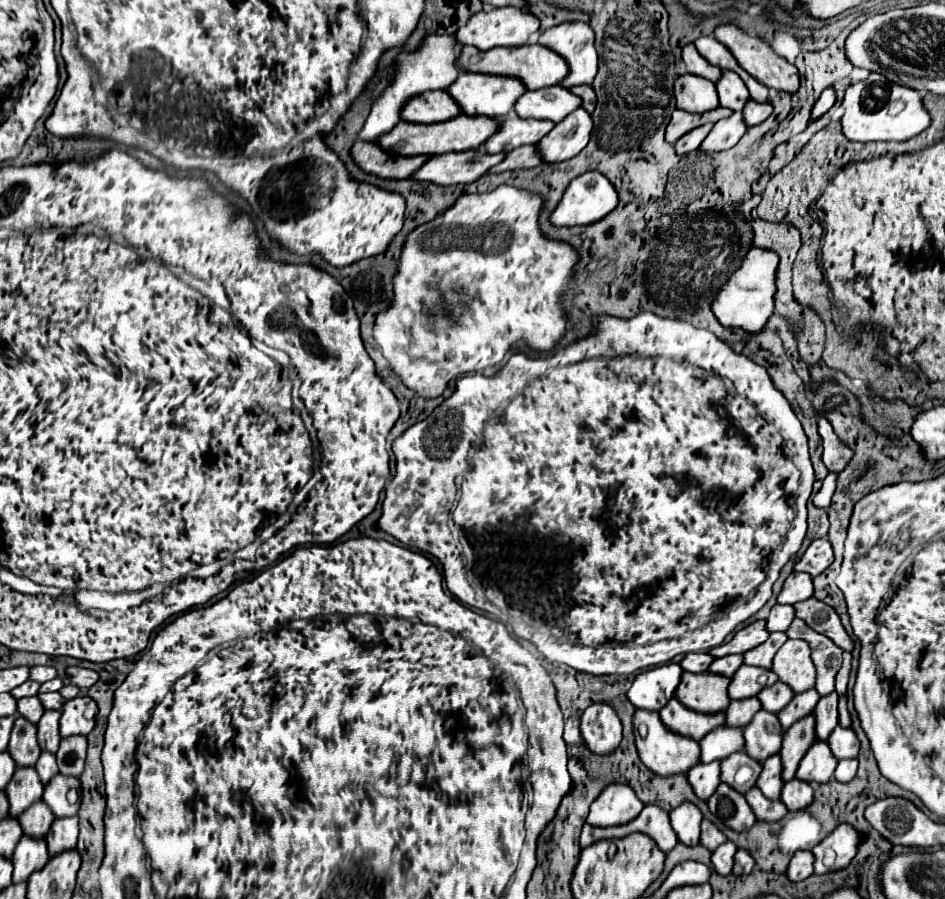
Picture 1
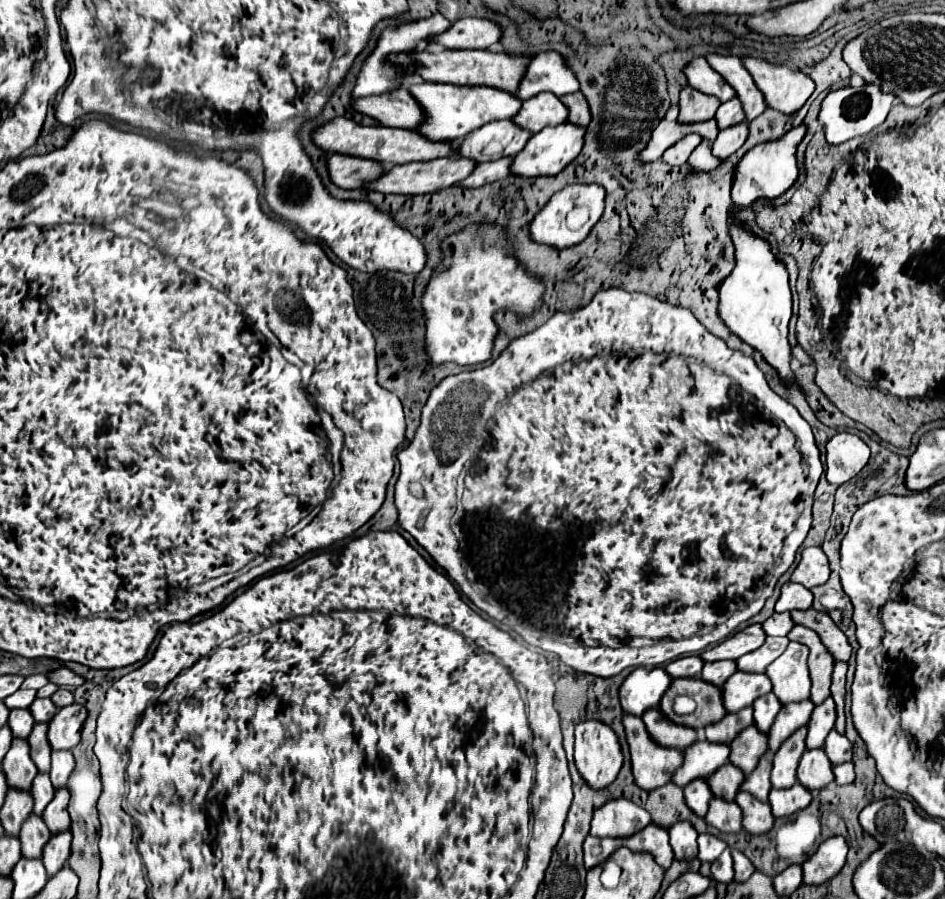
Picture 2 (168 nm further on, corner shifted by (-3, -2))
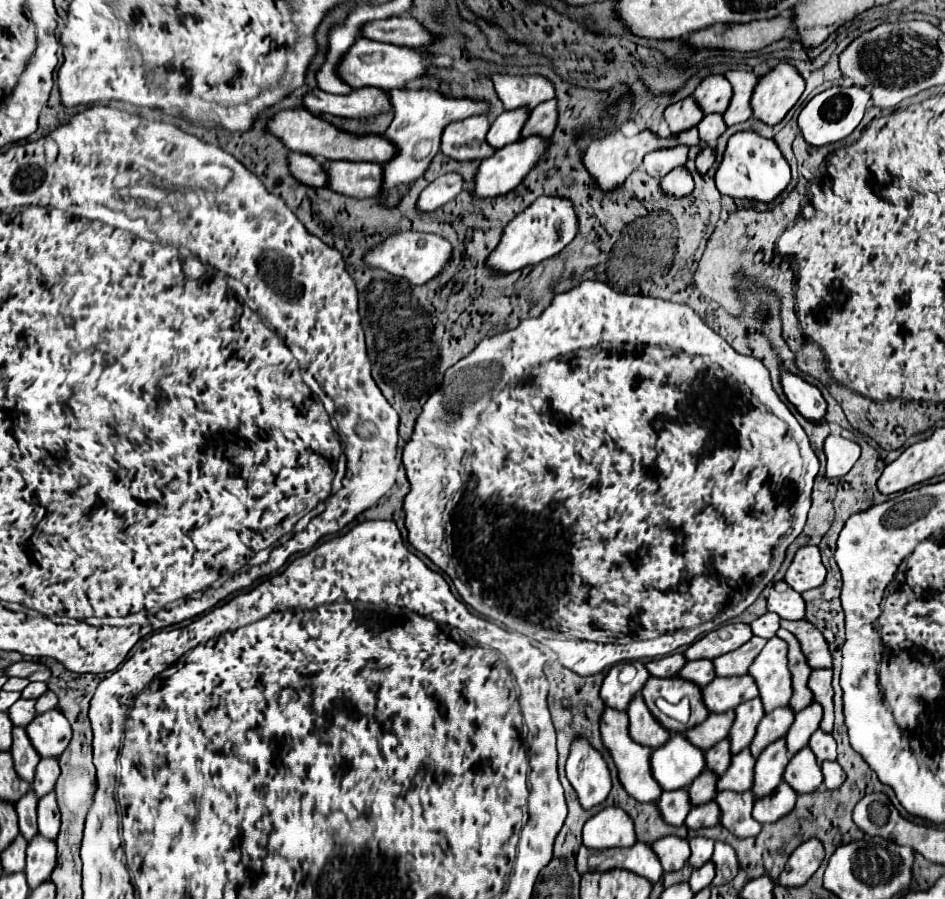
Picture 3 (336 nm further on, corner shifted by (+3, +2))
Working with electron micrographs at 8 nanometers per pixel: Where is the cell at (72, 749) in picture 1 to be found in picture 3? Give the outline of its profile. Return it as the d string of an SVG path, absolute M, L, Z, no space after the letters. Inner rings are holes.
M53 757L41 759L37 765L37 773L35 779L31 783L37 799L41 799L45 793L51 793L55 789L55 781L59 777L59 763Z

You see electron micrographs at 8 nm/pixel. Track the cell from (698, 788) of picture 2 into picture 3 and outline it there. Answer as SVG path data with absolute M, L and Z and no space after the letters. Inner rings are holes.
M687 789L663 791L659 799L659 813L663 821L667 821L667 825L673 825L673 827L683 825L689 809L691 809L691 803L687 797Z

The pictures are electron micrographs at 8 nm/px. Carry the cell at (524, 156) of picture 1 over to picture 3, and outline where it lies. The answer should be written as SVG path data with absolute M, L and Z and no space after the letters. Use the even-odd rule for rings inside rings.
M447 173L443 177L435 179L433 183L429 183L421 191L415 207L417 207L417 211L435 211L435 209L443 207L445 203L449 203L451 199L455 199L461 193L461 189L463 189L461 175Z

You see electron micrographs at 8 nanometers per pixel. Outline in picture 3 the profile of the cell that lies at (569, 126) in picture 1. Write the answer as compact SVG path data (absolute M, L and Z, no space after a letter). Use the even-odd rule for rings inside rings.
M529 137L523 141L515 141L515 143L499 149L495 155L483 159L481 165L477 167L477 173L475 173L473 197L487 199L487 197L497 197L497 195L503 195L503 193L509 193L511 189L515 189L515 185L519 185L523 181L523 177L535 167L535 163L539 161L539 157L547 149L547 145L549 145L549 139Z

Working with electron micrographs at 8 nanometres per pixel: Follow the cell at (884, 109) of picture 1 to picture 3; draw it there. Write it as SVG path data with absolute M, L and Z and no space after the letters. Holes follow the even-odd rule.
M831 87L815 95L799 113L799 129L803 139L813 147L823 147L827 143L835 143L849 137L863 119L863 113L869 103L871 95L863 87Z

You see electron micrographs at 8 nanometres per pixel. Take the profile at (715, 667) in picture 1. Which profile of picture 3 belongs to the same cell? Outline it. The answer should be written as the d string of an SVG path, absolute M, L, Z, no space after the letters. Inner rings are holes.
M701 659L701 661L687 661L681 669L681 673L677 673L677 677L685 679L685 681L691 681L695 685L699 685L701 689L705 685L709 685L713 679L715 679L715 671L713 671L713 663L707 661L707 659Z

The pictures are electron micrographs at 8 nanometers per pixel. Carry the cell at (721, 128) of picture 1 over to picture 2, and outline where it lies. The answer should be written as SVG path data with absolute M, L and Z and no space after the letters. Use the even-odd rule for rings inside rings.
M703 141L689 157L687 161L695 171L711 171L715 167L721 165L721 157L713 157L713 151L711 151L711 143L709 141Z

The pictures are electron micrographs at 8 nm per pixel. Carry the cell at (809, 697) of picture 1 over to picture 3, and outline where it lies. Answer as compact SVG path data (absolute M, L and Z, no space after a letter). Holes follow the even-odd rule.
M781 707L781 709L775 709L775 711L767 713L763 717L763 721L759 723L759 729L757 729L757 733L755 733L755 737L753 737L751 745L749 745L751 755L753 757L759 757L759 753L767 745L771 745L773 741L785 737L787 729L793 723L793 717L795 717L795 713L789 707Z

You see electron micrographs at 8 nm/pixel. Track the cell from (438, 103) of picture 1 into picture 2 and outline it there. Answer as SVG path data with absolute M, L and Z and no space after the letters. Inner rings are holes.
M397 89L393 93L377 97L355 99L353 109L381 121L381 125L387 127L417 129L425 121L425 111L407 89Z

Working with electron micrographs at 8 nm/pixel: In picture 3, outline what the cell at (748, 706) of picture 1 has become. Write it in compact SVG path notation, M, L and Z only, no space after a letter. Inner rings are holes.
M727 711L727 713L711 713L707 717L707 721L703 721L701 725L697 725L695 729L687 729L685 737L687 741L691 741L695 747L707 751L711 749L715 743L719 743L721 739L725 739L729 735L729 729L733 725L735 713Z

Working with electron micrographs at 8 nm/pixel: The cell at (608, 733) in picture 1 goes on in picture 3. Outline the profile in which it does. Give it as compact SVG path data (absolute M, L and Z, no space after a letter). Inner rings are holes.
M575 739L567 759L567 779L583 809L603 803L611 791L609 767L585 739Z

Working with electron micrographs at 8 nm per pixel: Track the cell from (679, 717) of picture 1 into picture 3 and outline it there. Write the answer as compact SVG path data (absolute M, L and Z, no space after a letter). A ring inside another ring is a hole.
M637 693L635 701L631 701L631 705L627 707L627 715L629 715L629 733L635 743L645 745L649 749L657 749L665 745L667 739L671 737L671 733L651 715L641 693Z

